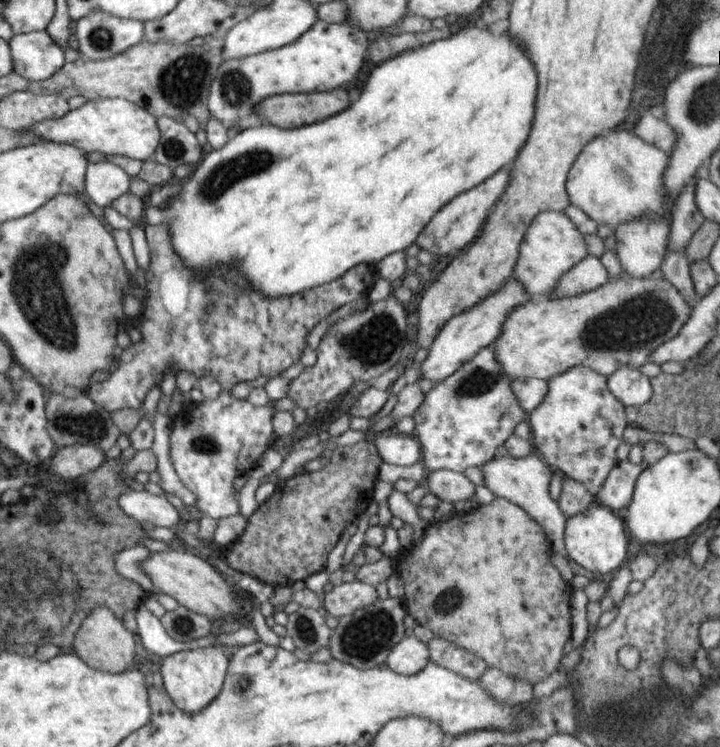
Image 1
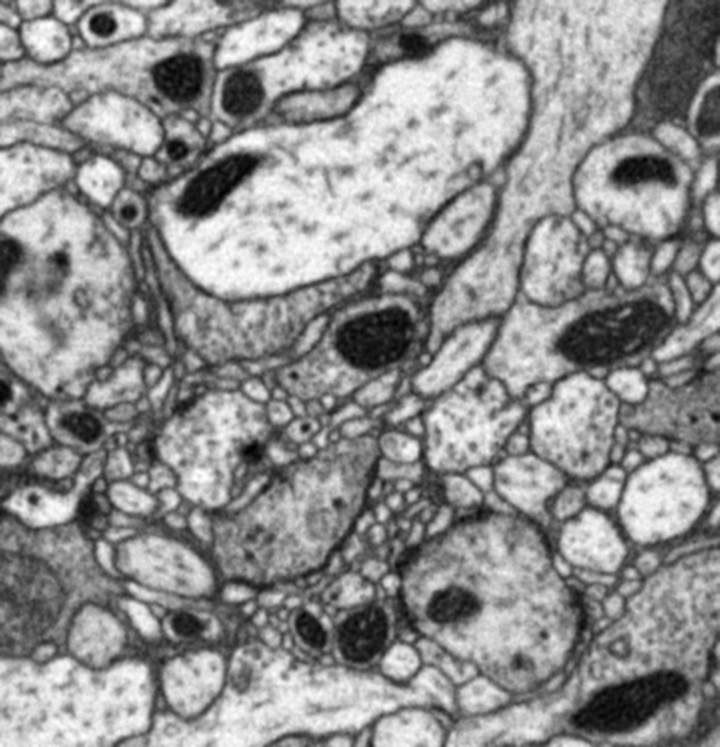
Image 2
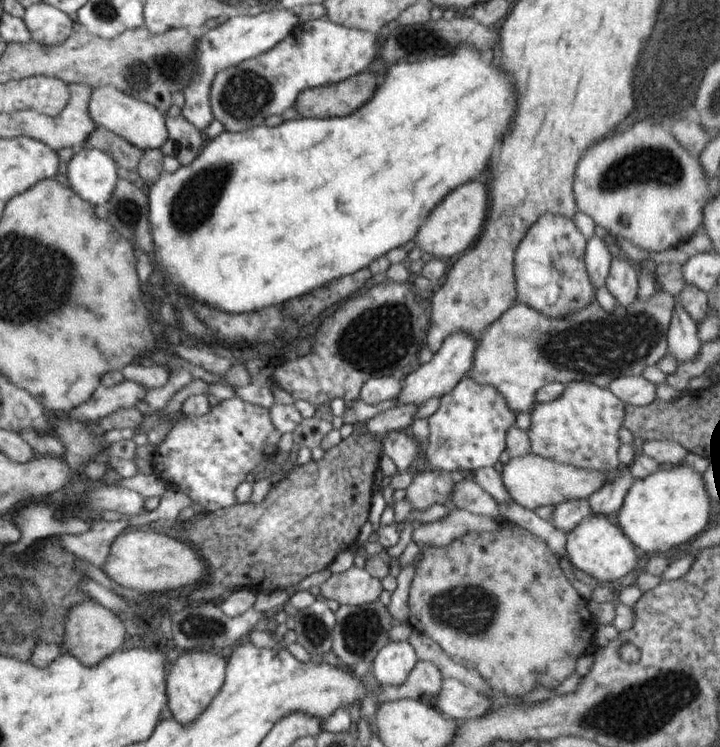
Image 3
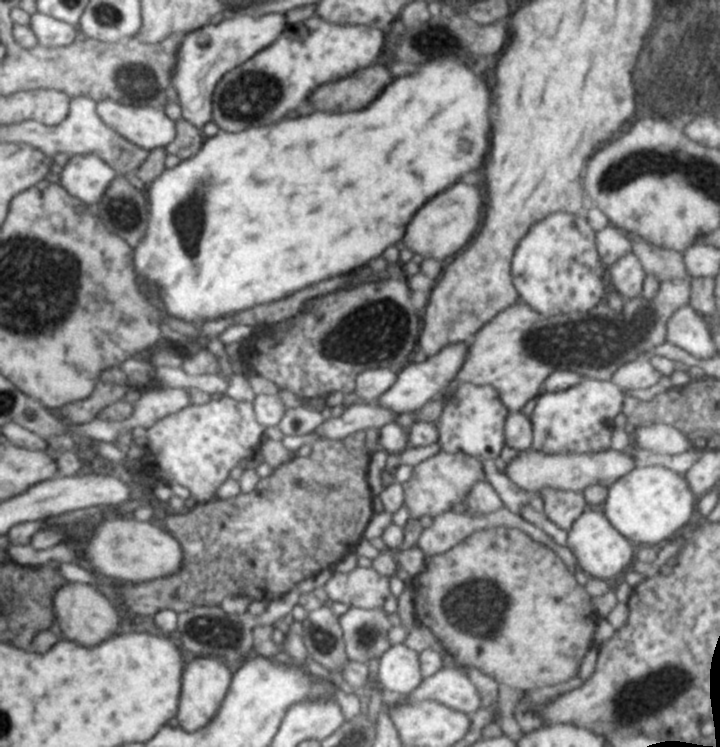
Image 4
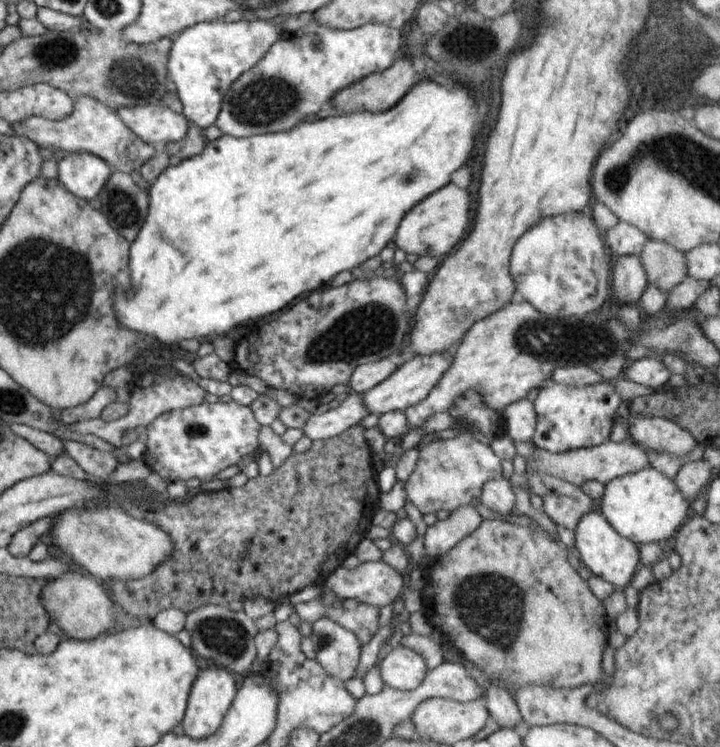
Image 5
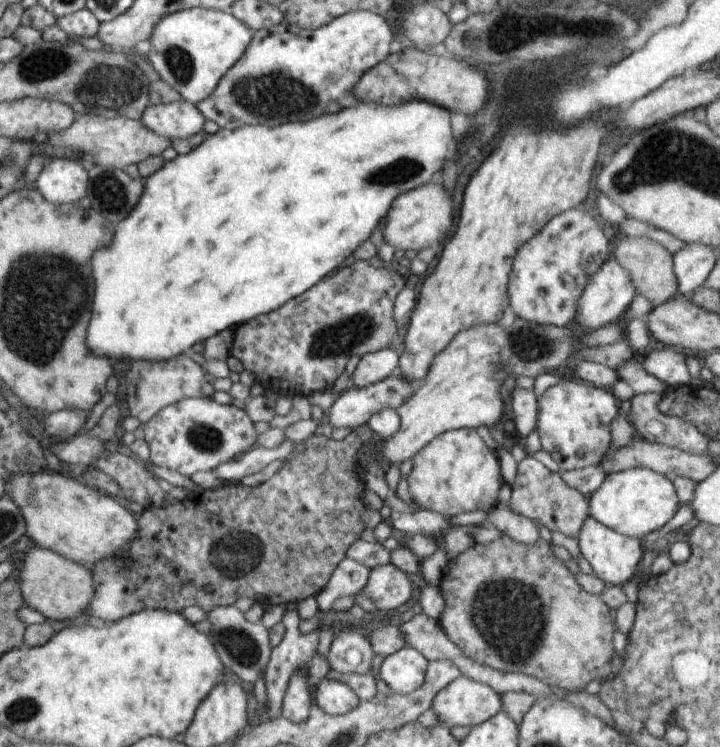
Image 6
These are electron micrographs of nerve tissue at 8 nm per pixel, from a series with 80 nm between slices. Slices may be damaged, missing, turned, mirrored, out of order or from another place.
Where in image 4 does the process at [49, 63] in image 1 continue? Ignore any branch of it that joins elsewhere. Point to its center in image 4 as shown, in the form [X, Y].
[51, 33]

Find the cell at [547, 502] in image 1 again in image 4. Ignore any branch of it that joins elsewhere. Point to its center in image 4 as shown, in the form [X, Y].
[534, 471]

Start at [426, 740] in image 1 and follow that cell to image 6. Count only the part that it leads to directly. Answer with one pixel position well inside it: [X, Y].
[467, 703]

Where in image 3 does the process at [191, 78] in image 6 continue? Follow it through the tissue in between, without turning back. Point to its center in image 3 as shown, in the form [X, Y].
[240, 38]

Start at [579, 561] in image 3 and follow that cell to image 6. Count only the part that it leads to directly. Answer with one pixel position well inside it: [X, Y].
[615, 558]

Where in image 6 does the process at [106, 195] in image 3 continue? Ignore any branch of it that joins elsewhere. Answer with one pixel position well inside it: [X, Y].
[64, 182]

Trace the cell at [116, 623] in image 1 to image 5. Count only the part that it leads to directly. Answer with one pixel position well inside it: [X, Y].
[82, 608]

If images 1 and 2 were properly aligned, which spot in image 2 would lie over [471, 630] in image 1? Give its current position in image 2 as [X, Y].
[465, 635]

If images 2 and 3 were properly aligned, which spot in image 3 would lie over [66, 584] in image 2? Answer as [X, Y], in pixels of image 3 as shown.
[67, 593]

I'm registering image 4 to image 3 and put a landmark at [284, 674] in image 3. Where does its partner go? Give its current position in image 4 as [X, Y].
[289, 681]

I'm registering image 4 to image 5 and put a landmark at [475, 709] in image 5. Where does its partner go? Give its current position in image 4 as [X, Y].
[470, 709]

